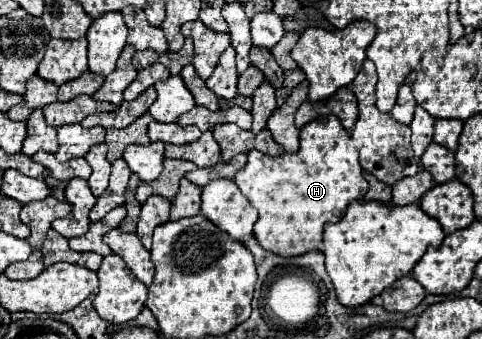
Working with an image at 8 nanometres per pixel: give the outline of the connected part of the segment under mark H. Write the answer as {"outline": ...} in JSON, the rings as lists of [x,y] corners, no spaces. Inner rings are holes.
{"outline":[[[318,117],[302,127],[300,151],[282,153],[278,157],[260,151],[248,153],[248,163],[234,175],[234,183],[258,211],[254,237],[276,255],[294,257],[316,251],[322,243],[326,223],[338,221],[346,207],[368,191],[348,131],[336,117]]]}

